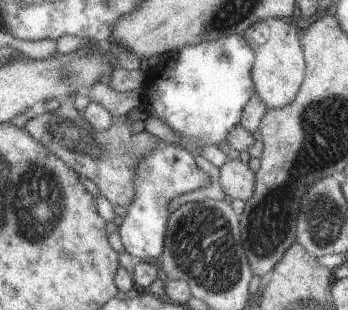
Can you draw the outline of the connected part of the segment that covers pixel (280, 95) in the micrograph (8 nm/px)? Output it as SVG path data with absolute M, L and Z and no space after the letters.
M276 17L258 21L247 32L241 34L255 51L256 57L254 68L251 71L252 81L255 82L255 94L250 97L250 101L246 103L242 111L240 126L243 129L256 132L268 108L282 109L295 101L298 96L303 81L306 79L306 59L297 32L294 21Z

